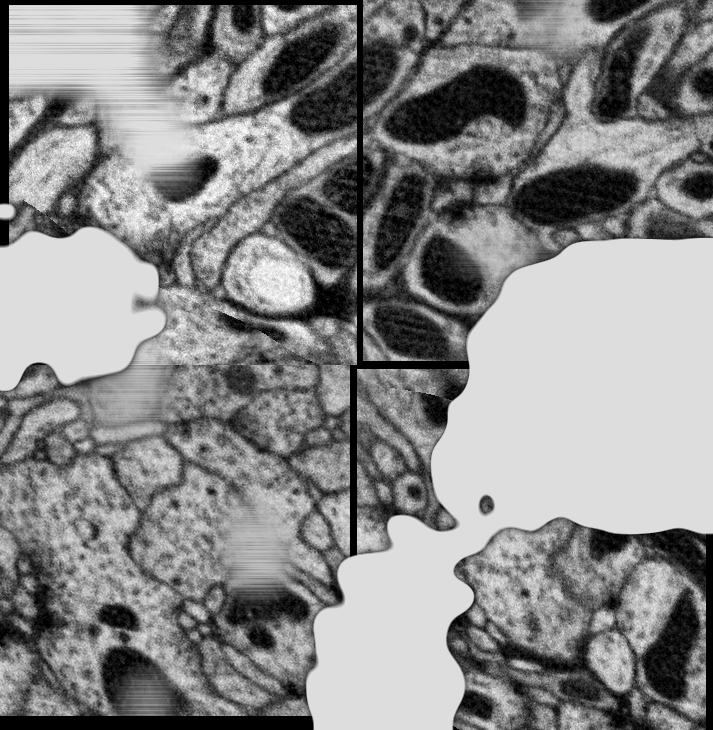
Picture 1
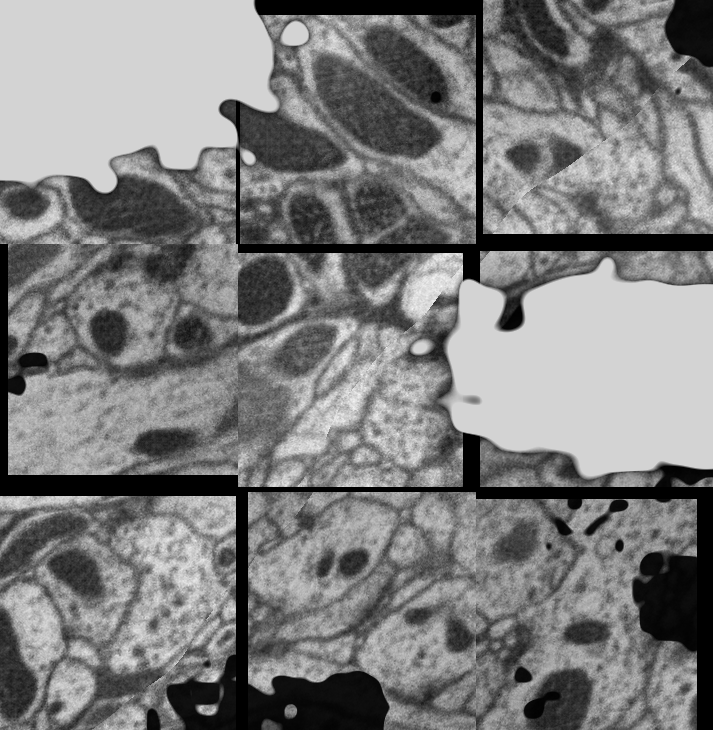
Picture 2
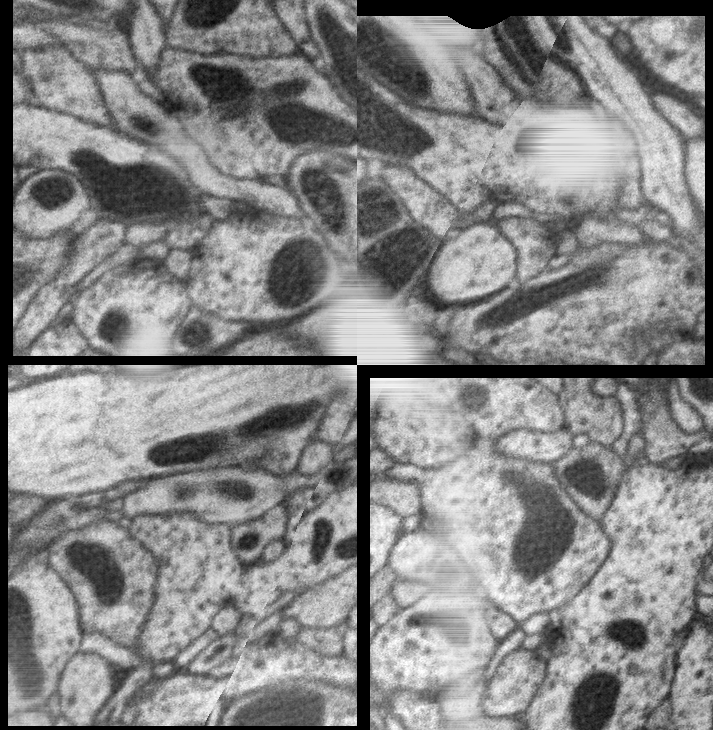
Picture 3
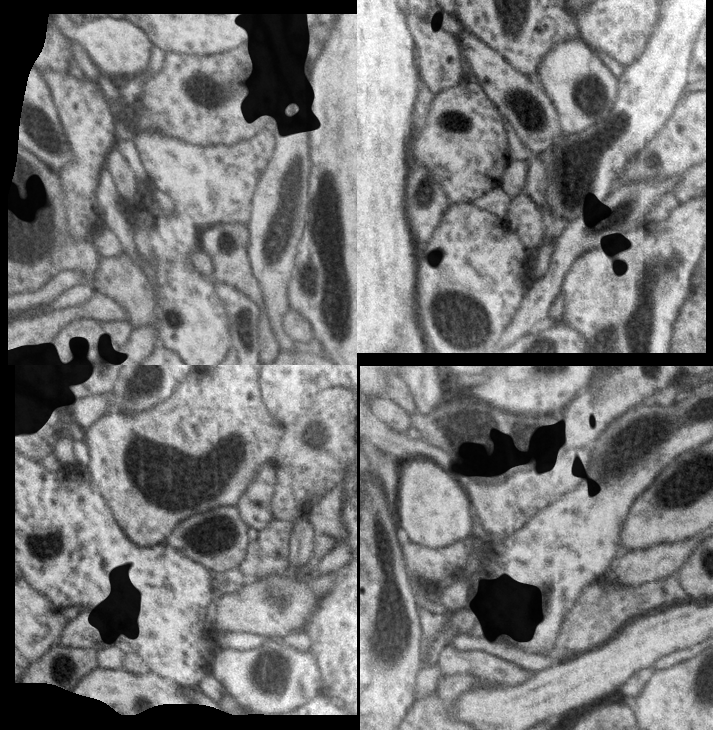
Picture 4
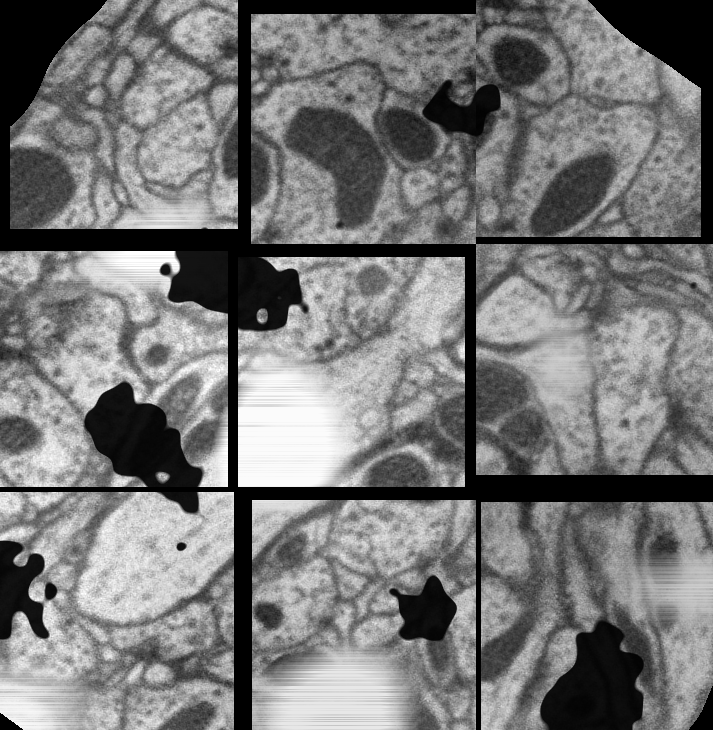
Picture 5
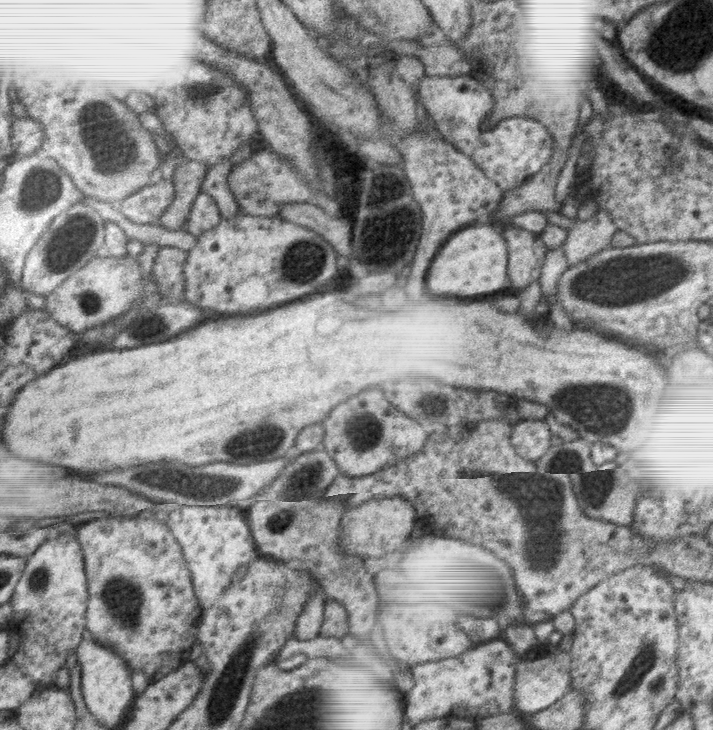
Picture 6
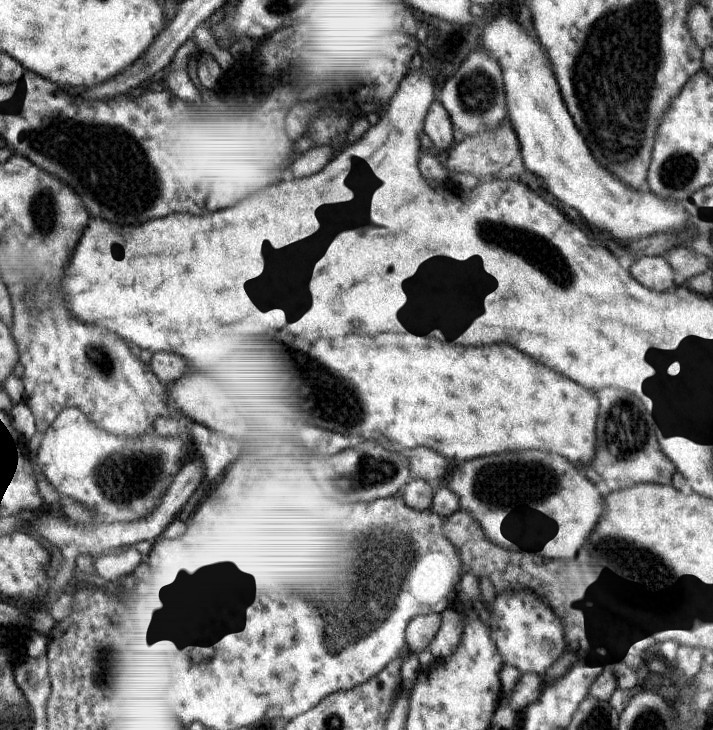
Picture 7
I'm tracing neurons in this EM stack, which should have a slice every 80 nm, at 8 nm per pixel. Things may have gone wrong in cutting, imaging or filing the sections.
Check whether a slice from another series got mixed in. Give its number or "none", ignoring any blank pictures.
7

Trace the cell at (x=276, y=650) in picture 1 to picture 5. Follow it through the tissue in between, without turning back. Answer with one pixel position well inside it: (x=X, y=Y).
(x=174, y=149)

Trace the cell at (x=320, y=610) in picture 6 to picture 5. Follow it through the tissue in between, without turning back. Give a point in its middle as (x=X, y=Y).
(x=141, y=309)

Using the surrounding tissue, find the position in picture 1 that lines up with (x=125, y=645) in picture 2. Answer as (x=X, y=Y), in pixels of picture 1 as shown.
(x=553, y=620)

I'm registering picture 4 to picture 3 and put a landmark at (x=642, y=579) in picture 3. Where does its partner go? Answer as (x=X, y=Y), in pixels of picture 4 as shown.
(x=102, y=560)

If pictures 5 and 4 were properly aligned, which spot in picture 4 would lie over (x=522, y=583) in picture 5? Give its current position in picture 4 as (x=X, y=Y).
(x=608, y=343)

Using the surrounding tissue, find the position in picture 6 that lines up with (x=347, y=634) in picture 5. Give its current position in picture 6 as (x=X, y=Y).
(x=122, y=232)

